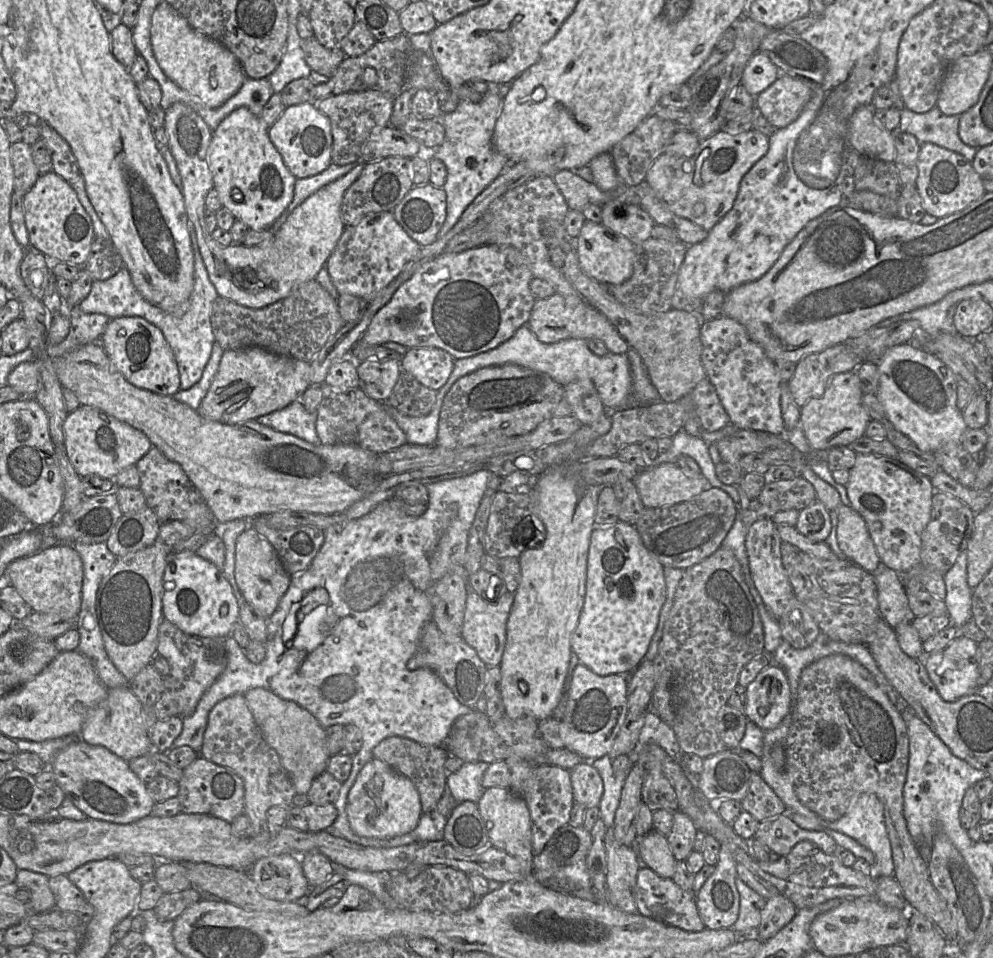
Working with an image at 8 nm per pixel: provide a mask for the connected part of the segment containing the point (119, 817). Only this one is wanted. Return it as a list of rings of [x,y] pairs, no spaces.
[[[83,739],[59,751],[46,767],[55,775],[56,784],[65,796],[88,818],[129,824],[151,815],[156,803],[127,761],[104,746],[90,745]]]

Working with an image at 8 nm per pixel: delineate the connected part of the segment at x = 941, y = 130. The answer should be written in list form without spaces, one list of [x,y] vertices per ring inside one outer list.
[[[936,106],[926,113],[900,110],[899,131],[912,134],[921,143],[932,143],[962,155],[971,162],[977,148],[964,144],[959,137],[960,116],[944,115]]]

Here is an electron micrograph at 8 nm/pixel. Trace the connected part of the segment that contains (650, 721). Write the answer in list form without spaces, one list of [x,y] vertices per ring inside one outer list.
[[[651,710],[646,712],[645,723],[638,738],[638,745],[648,743],[659,745],[673,759],[679,760],[683,754],[672,727]]]

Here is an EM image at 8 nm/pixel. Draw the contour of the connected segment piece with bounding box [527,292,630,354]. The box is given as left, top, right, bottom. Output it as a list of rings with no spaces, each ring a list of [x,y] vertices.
[[[555,292],[550,297],[536,299],[527,325],[535,337],[544,343],[555,343],[568,338],[598,339],[610,353],[626,354],[630,349],[607,317],[586,302],[581,295],[564,297]]]

